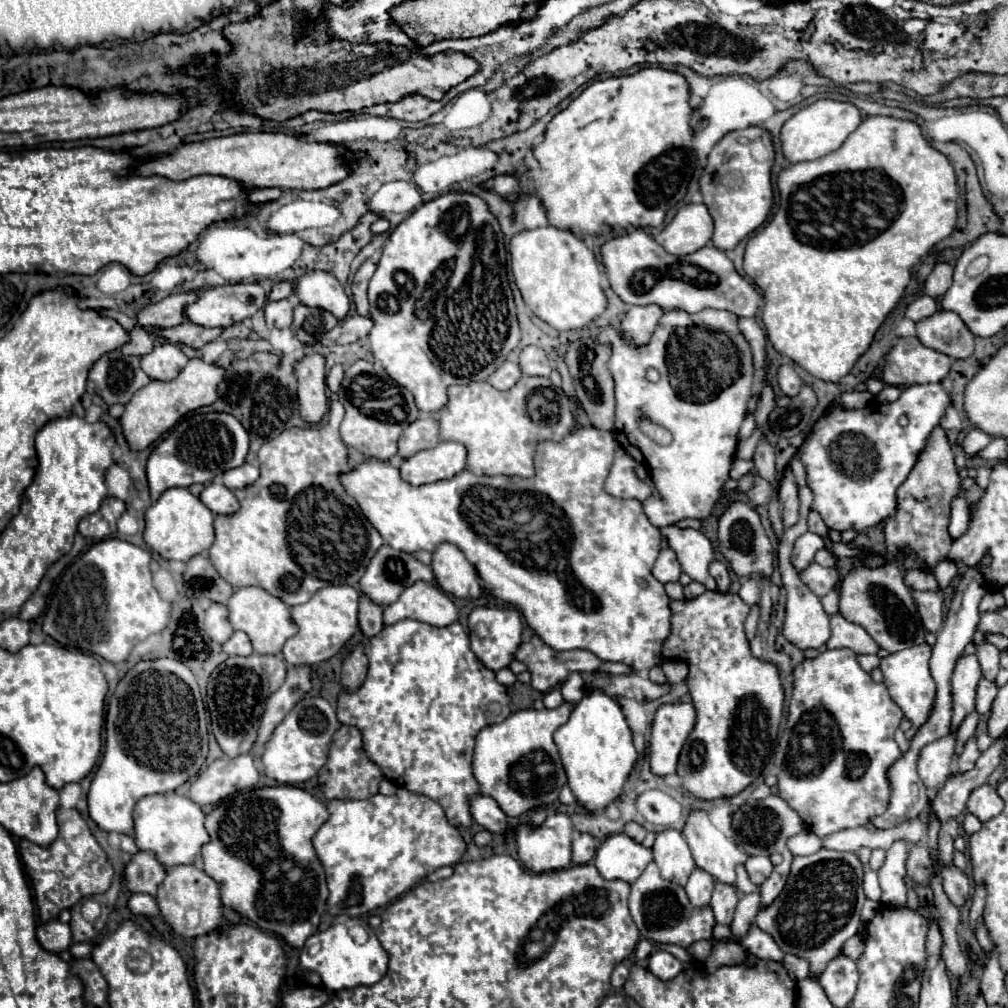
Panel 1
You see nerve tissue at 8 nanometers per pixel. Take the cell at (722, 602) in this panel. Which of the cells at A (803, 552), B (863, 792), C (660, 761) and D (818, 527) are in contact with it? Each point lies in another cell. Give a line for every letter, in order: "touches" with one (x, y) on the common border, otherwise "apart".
A: apart
B: touches (785, 708)
C: touches (687, 734)
D: apart

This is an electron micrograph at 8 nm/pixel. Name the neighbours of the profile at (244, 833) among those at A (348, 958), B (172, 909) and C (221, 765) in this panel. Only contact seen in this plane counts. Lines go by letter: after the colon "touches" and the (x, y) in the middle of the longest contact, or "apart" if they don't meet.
A: touches (307, 939)
B: touches (215, 883)
C: touches (234, 793)

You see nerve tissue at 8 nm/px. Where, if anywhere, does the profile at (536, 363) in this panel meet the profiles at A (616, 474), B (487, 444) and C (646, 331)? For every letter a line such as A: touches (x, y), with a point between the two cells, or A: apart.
A: apart
B: touches (535, 375)
C: apart

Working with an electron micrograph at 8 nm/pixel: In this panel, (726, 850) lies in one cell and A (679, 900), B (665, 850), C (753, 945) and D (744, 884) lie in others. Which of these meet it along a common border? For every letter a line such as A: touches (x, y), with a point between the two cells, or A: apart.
A: apart
B: touches (689, 849)
C: apart
D: touches (736, 874)

